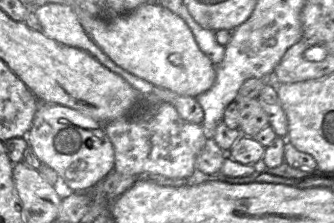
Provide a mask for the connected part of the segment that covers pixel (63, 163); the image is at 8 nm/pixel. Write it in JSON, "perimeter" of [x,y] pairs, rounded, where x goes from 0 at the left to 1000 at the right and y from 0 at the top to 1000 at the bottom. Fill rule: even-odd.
{"perimeter":[[[120,462],[81,628],[123,731],[162,758],[216,861],[263,857],[341,762],[341,664],[311,556],[222,489]]]}

